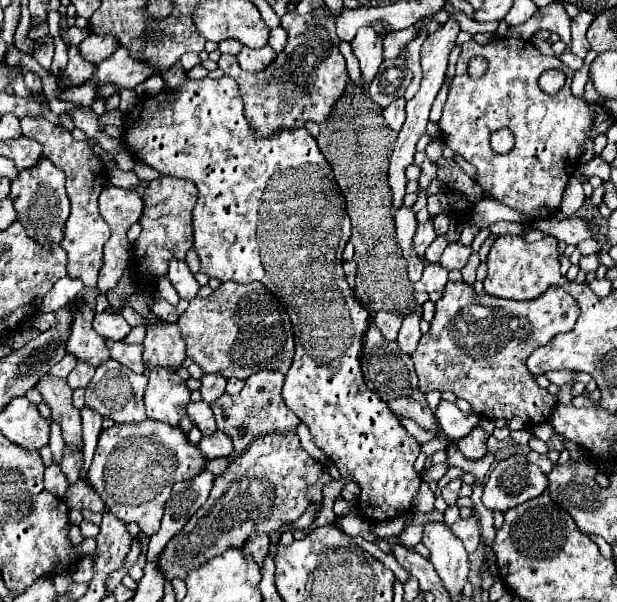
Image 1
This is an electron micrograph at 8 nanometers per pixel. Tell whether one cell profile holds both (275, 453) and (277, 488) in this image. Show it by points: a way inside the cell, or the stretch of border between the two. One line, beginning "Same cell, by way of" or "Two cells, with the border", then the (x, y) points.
Same cell, by way of (277, 471)

